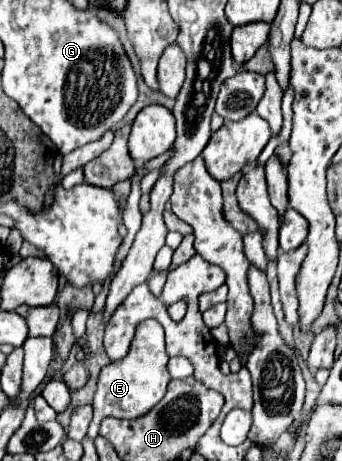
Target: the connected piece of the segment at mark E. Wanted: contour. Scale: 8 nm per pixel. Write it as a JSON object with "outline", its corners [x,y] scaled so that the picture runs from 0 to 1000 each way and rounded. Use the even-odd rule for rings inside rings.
{"outline":[[[456,694],[409,698],[368,777],[351,777],[345,785],[322,785],[292,803],[287,842],[281,842],[275,872],[269,872],[275,907],[263,915],[251,950],[275,954],[287,946],[292,911],[310,902],[404,907],[404,902],[427,898],[450,876],[462,876],[480,863],[485,837],[497,829],[497,811],[485,803],[485,790],[491,790],[491,768],[480,759],[474,707]]]}

